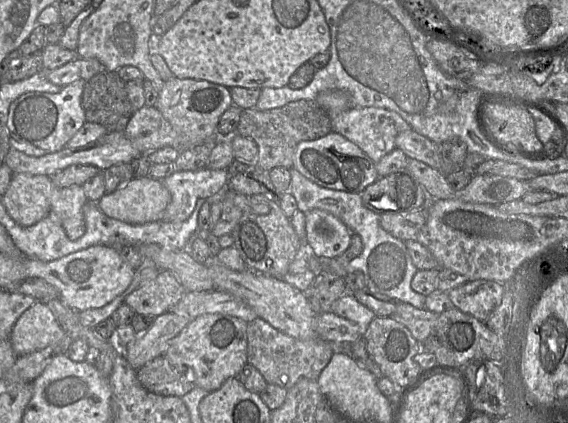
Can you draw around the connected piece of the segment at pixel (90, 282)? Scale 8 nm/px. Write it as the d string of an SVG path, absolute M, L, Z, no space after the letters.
M94 245L54 261L37 260L36 277L55 286L59 298L67 306L84 311L103 307L123 293L130 285L134 271L115 247Z

